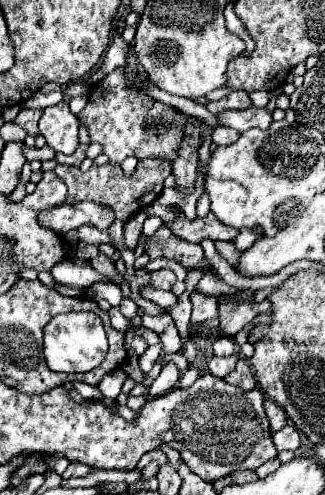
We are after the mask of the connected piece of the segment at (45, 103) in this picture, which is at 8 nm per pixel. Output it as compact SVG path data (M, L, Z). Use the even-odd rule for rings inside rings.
M54 82L47 83L38 92L34 93L25 103L24 107L32 109L45 109L58 104L64 98L61 86Z

